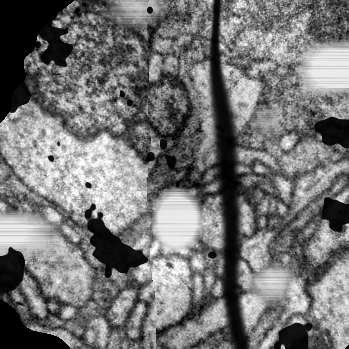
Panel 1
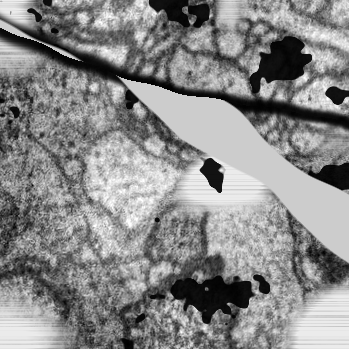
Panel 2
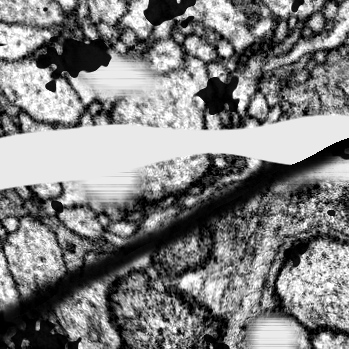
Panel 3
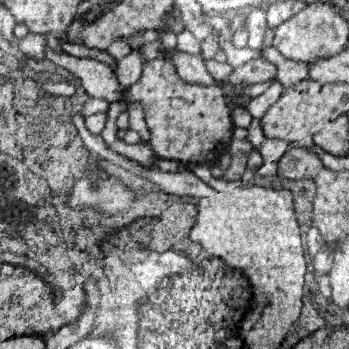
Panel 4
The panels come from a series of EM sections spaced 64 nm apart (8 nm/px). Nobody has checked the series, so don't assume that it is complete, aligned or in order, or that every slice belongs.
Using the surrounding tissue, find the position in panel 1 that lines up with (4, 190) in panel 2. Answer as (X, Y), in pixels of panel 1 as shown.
(292, 16)

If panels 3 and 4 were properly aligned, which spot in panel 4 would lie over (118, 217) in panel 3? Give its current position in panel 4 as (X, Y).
(231, 175)

